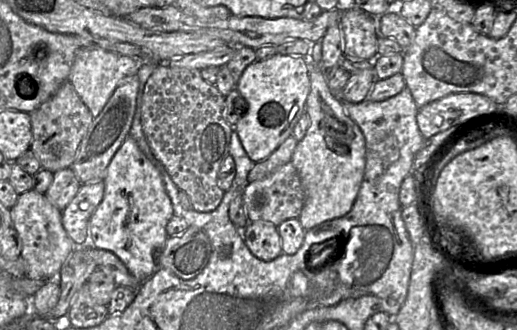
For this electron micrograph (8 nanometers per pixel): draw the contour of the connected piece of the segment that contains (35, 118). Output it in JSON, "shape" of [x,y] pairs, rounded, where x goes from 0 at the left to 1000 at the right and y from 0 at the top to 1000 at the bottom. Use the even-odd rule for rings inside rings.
{"shape":[[[128,245],[89,309],[58,342],[62,458],[77,494],[79,512],[101,524],[137,506],[153,439],[182,355],[161,312],[143,264]]]}

